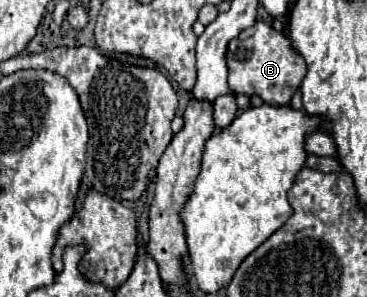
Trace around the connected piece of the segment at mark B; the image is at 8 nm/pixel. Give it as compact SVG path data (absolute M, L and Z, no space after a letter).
M263 20L241 32L235 40L231 40L227 50L227 66L229 66L229 88L233 94L245 96L257 94L267 104L289 104L291 96L301 86L307 74L305 60L293 50L289 36L273 30Z

